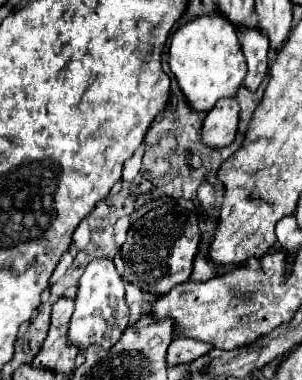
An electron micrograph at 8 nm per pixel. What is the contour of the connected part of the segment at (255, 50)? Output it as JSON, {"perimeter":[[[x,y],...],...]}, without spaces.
{"perimeter":[[[241,28],[237,36],[243,48],[243,56],[247,60],[247,76],[245,76],[243,86],[255,92],[267,74],[269,40],[257,28]]]}

